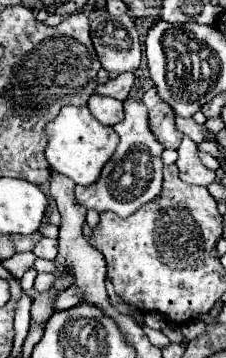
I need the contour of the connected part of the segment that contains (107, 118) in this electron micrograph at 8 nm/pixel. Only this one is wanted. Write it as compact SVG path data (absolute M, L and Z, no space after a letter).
M92 95L88 99L88 107L92 111L92 115L104 123L104 125L110 125L114 127L116 123L120 123L124 119L124 109L122 109L122 103L112 99L112 97L102 97L102 95Z

